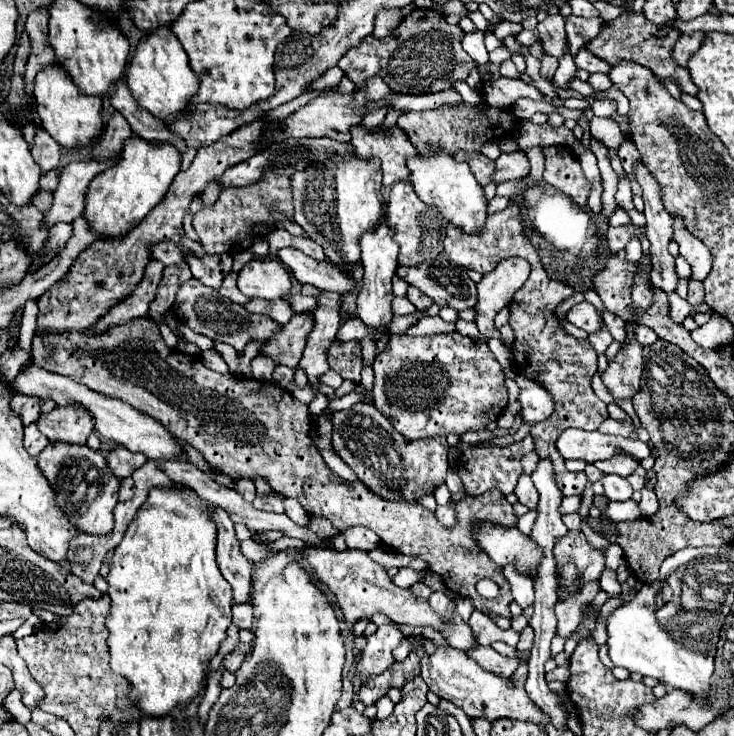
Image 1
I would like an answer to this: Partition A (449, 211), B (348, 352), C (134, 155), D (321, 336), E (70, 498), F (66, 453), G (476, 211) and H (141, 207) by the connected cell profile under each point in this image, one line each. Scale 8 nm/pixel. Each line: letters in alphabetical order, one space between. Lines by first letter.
A G
B
C H
D
E F

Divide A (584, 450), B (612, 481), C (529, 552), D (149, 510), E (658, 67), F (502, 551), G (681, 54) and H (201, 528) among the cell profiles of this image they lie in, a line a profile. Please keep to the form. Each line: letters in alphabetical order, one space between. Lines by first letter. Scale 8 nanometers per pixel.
A
B
C F
D H
E
G

